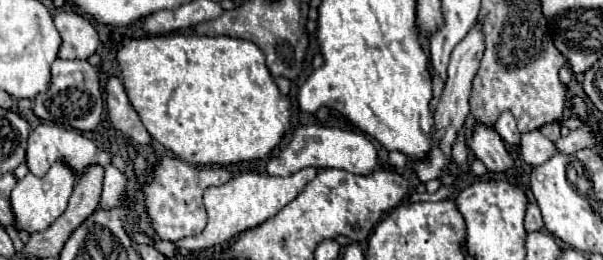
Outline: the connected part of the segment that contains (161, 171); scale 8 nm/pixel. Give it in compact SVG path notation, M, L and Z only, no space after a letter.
M163 157L155 167L155 175L149 183L143 185L145 209L149 213L151 227L161 239L177 241L183 237L199 235L205 229L207 211L203 207L203 191L211 185L221 185L231 179L231 173L221 165L191 165L183 163L177 157Z

